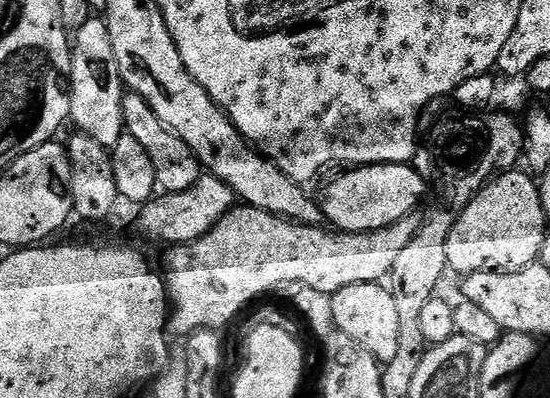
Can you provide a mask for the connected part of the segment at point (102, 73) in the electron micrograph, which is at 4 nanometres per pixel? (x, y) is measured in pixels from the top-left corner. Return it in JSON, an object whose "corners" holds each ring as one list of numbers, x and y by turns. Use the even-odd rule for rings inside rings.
{"corners":[[89,16,76,27,71,38,71,72,69,73,69,117,72,125,80,133,91,136,91,140,99,140,106,148,113,147,125,133,123,120,123,100,127,87,121,80,119,64,115,60,115,48,111,48,111,32,107,32,104,17]]}

